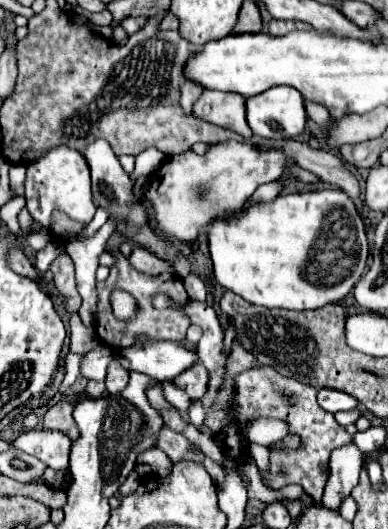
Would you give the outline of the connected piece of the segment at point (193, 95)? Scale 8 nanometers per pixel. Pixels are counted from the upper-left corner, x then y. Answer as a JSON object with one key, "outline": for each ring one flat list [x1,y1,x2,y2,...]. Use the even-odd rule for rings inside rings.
{"outline":[[184,82,180,88,180,106,184,110,184,114,192,114,192,104,200,98,200,94,204,92,202,88,196,88,196,84,188,84]]}

